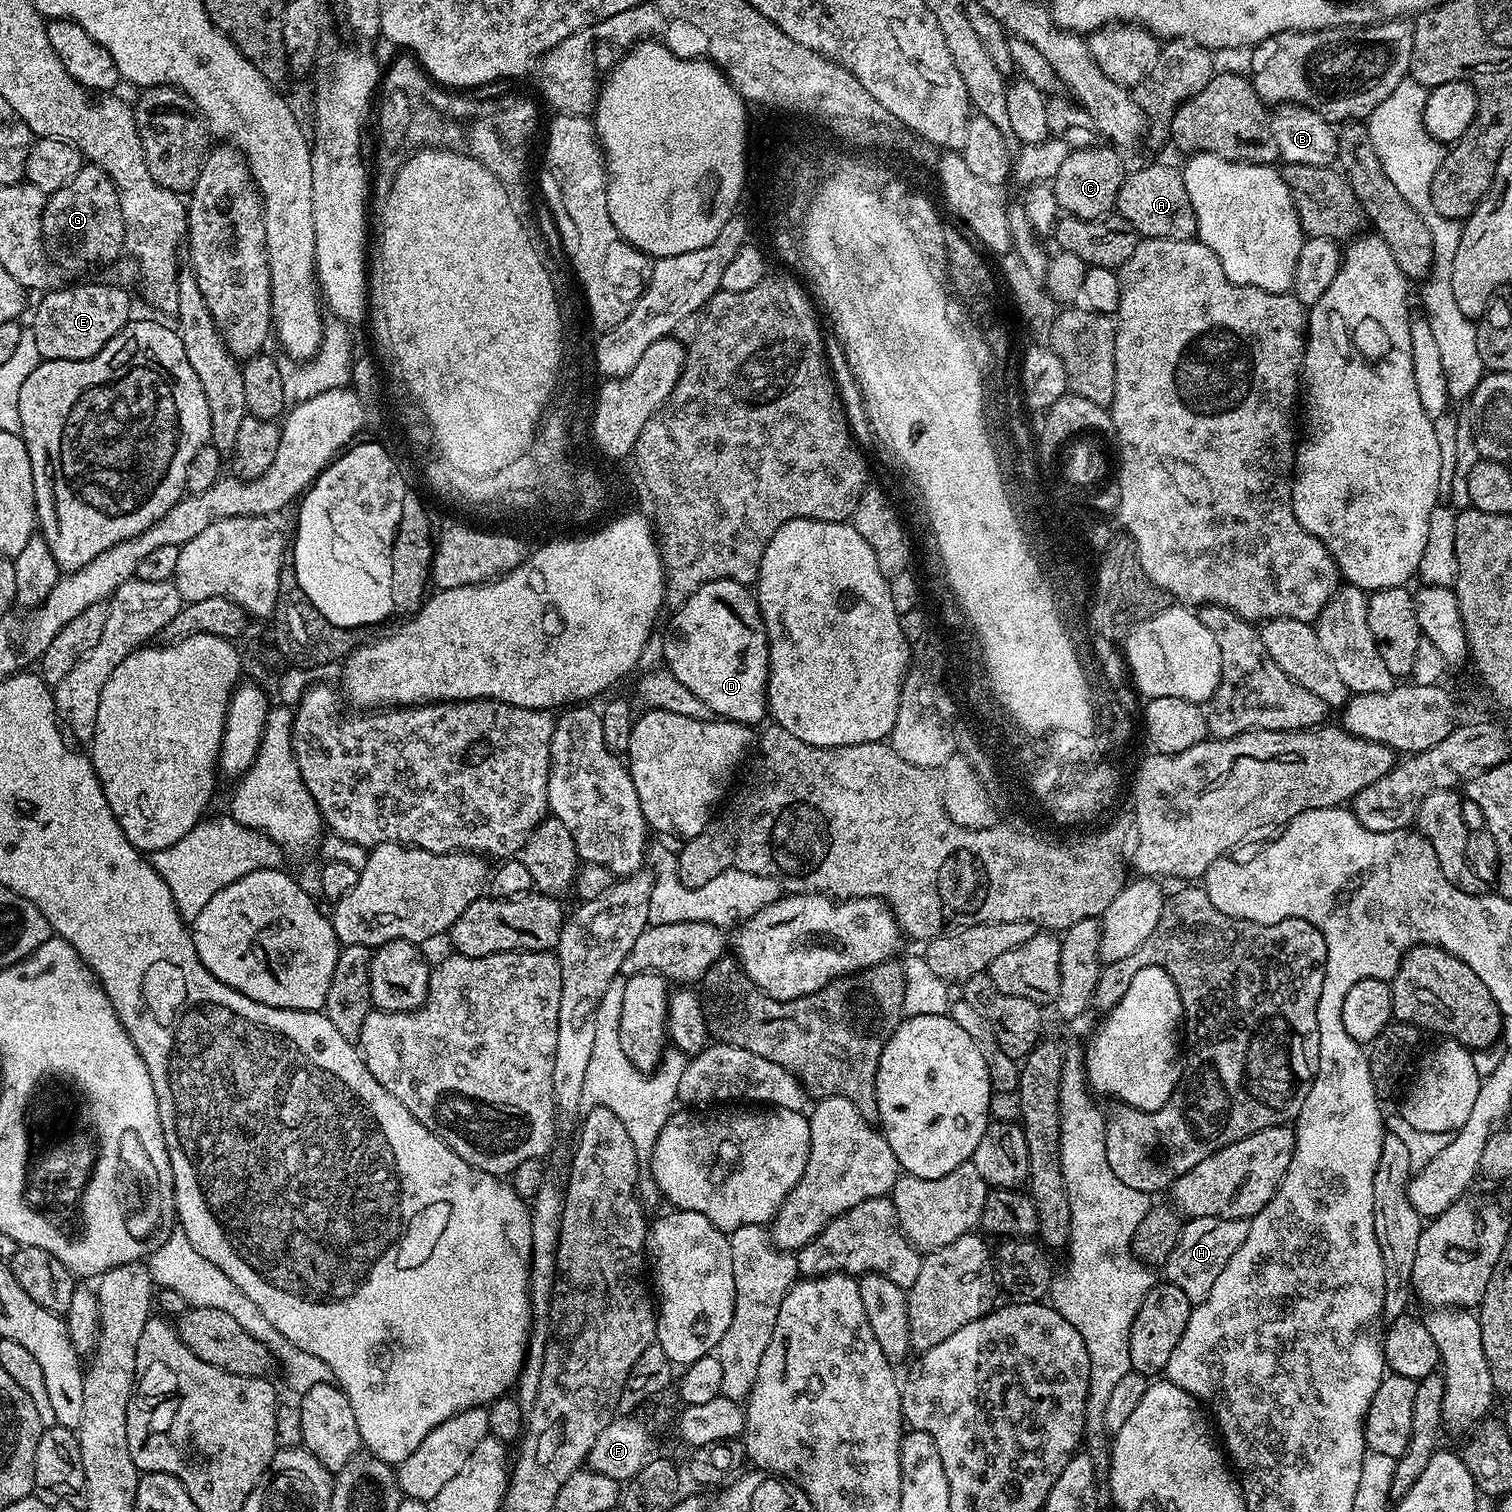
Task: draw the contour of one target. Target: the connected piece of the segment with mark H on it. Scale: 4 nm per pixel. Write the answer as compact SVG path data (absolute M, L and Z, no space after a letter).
M1209 1216L1189 1219L1180 1229L1178 1246L1174 1246L1168 1263L1163 1265L1162 1272L1168 1275L1165 1276L1167 1283L1178 1286L1178 1290L1182 1290L1182 1294L1186 1294L1186 1298L1194 1306L1206 1302L1206 1297L1210 1295L1210 1289L1213 1288L1218 1274L1222 1274L1226 1262L1230 1262L1230 1258L1234 1258L1234 1250L1238 1250L1238 1246L1242 1246L1242 1242L1246 1242L1247 1233L1248 1220L1227 1220L1226 1218L1210 1218Z

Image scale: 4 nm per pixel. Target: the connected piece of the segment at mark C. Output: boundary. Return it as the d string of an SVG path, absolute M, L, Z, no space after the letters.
M1100 147L1069 151L1066 162L1062 162L1058 174L1050 181L1054 198L1058 198L1061 213L1083 220L1097 220L1099 216L1107 216L1115 209L1118 190L1126 175L1126 167L1124 168L1124 160L1115 147Z

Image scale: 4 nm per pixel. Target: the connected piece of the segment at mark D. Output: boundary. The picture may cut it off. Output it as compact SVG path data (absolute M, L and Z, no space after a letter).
M715 580L702 586L694 594L690 594L688 601L681 608L675 609L671 615L672 621L668 624L668 633L664 636L664 660L668 663L665 664L667 671L671 672L674 678L678 678L678 682L682 682L682 686L686 686L686 690L690 690L690 694L694 694L694 698L702 698L702 702L706 702L706 706L710 706L713 717L733 720L749 726L756 726L760 719L765 719L768 711L768 635L766 626L762 622L760 608L756 604L755 595L745 585L733 580Z

